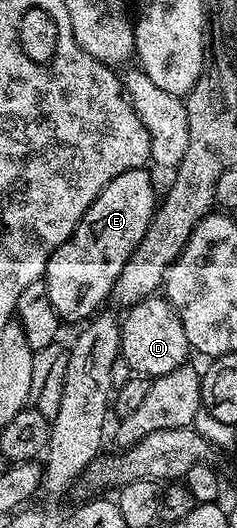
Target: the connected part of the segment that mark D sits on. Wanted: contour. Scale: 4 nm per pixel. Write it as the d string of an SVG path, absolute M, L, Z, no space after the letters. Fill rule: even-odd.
M154 294L143 298L132 304L124 315L120 317L120 359L126 360L134 373L145 378L156 378L171 374L171 370L183 366L190 359L191 349L187 334L183 334L183 322L179 322L179 314L175 314L164 295Z

